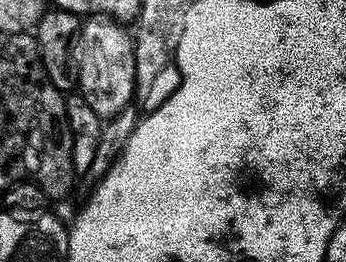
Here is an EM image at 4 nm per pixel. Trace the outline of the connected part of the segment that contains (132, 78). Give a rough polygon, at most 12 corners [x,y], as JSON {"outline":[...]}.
{"outline":[[97,16],[79,31],[77,81],[103,120],[137,89],[134,35]]}

